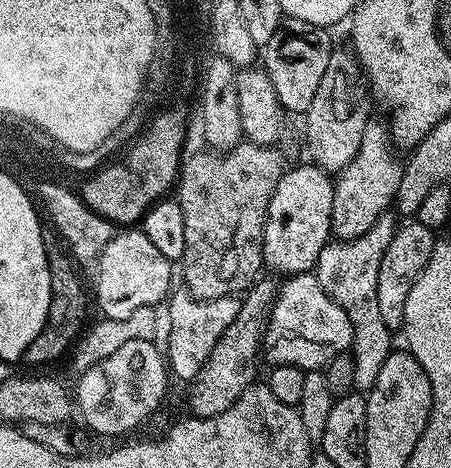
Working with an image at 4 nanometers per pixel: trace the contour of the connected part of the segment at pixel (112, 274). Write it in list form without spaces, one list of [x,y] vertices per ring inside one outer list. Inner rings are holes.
[[[143,229],[117,230],[111,241],[102,249],[99,262],[94,268],[96,274],[94,303],[95,306],[96,303],[100,306],[99,314],[106,319],[125,319],[130,317],[130,313],[138,313],[138,309],[155,308],[156,303],[160,302],[163,304],[169,298],[168,286],[172,283],[172,267],[173,260],[162,257],[161,251],[151,243],[150,237],[146,237]]]

